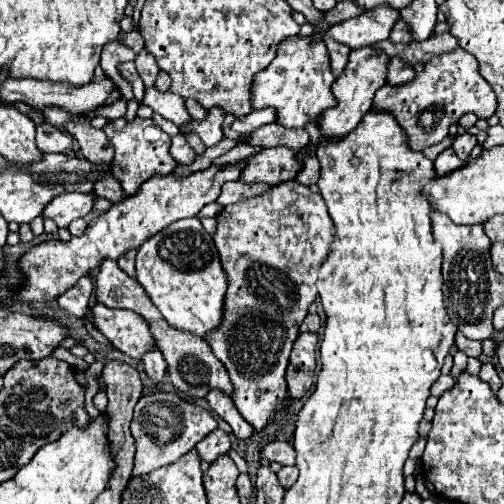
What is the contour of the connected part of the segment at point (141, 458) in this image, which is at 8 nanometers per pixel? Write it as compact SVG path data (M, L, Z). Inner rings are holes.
M155 392L141 396L135 406L135 416L131 422L131 434L137 442L133 476L149 474L161 466L179 460L185 452L189 452L215 428L217 428L217 420L207 408L187 402L179 394Z

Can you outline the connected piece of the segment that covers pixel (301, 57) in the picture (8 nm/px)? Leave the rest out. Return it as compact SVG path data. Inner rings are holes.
M291 36L289 40L283 40L277 46L277 56L273 58L273 62L255 76L255 80L253 80L253 108L273 106L277 110L277 122L281 126L303 128L309 120L313 120L315 116L319 116L327 108L333 108L333 104L335 104L335 96L331 92L333 82L335 82L335 76L329 68L329 54L327 54L325 42L319 42L319 40L313 42L311 36L309 38Z

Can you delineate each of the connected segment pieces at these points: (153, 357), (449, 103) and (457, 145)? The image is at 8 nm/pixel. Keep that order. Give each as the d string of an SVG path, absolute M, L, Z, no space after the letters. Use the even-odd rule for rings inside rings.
M151 350L151 352L147 352L141 360L143 360L143 364L145 364L147 378L149 378L153 384L161 384L161 382L165 380L165 372L167 372L167 364L165 364L165 358L161 356L161 352Z
M463 48L433 56L411 82L403 86L385 84L373 98L373 106L381 110L391 110L401 128L409 136L411 150L425 150L431 144L441 142L449 136L449 126L457 124L463 114L477 114L487 120L495 114L497 96L487 80L479 74L477 60Z
M469 132L459 134L459 136L455 138L455 142L453 142L453 150L457 152L457 156L459 156L461 160L467 160L467 158L469 158L469 152L471 152L475 146L477 146L477 138L475 138L473 134L469 134Z

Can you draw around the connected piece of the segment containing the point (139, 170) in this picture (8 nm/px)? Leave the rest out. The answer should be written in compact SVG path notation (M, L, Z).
M119 118L119 120L113 120L109 122L103 130L109 138L109 142L115 146L115 156L113 156L113 170L111 174L119 180L123 192L127 196L133 196L139 192L141 184L145 180L149 180L153 174L169 174L173 168L177 168L177 162L169 156L169 144L171 144L171 138L161 132L161 138L159 140L147 140L145 138L145 128L155 128L155 122L153 120L143 120L143 118L135 118L133 122L127 122L125 118Z

